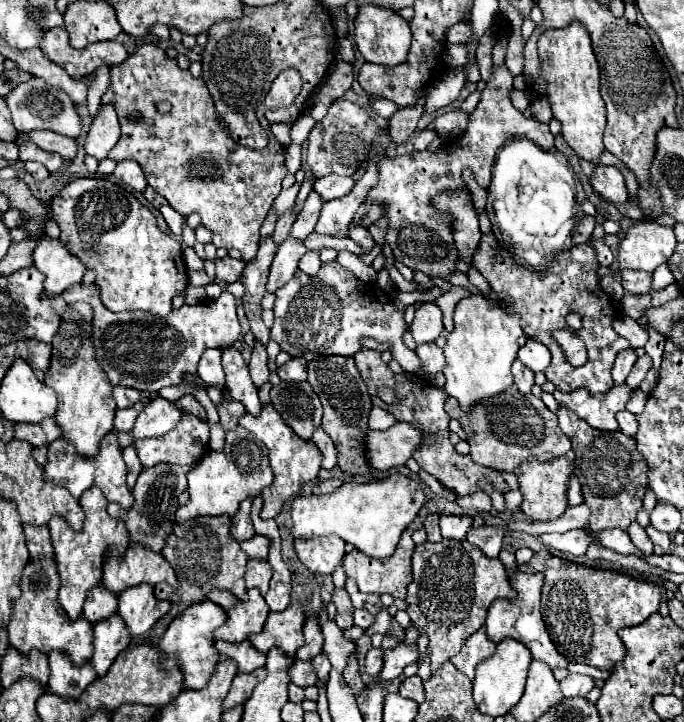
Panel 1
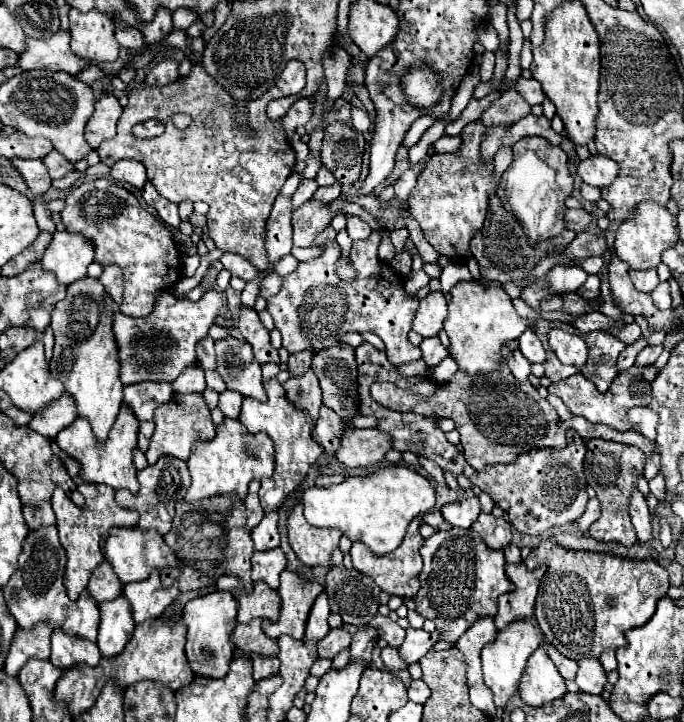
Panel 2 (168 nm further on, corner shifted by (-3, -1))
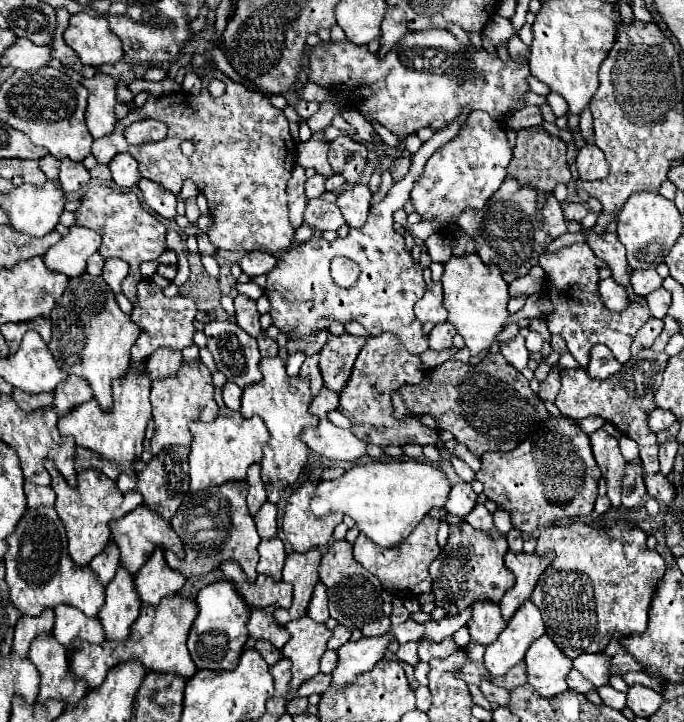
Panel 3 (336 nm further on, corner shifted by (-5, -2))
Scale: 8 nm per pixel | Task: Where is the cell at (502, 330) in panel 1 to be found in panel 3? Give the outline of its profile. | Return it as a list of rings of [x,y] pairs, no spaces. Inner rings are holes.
[[[479,254],[451,256],[445,262],[441,282],[445,290],[443,306],[449,312],[449,322],[463,336],[465,346],[471,350],[471,356],[477,356],[479,352],[491,348],[495,336],[503,330],[509,316],[507,312],[509,292],[507,284],[501,278],[499,268],[495,264],[483,264]]]

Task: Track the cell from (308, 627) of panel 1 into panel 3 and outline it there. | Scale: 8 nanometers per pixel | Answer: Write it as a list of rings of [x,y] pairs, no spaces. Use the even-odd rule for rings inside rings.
[[[317,582],[315,586],[315,592],[313,592],[313,598],[309,602],[309,608],[307,608],[307,614],[317,620],[317,622],[325,622],[329,618],[329,610],[327,610],[327,588],[323,582]]]

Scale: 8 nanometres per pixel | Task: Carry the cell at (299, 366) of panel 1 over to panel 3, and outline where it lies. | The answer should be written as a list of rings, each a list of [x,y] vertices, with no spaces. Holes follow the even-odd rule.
[[[321,330],[317,334],[311,334],[309,338],[297,338],[297,342],[293,342],[293,338],[289,338],[287,352],[293,354],[293,352],[301,350],[307,356],[313,356],[313,354],[317,354],[323,348],[323,344],[327,342],[327,336],[329,336],[329,330]]]

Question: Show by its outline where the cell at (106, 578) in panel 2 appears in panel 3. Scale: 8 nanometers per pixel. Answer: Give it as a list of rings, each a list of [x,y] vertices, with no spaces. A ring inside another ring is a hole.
[[[111,540],[109,546],[105,546],[105,550],[101,554],[97,554],[97,558],[93,558],[93,562],[89,562],[89,566],[103,584],[109,584],[119,566],[119,558],[121,558],[121,554],[117,554],[117,546],[113,546],[113,540]]]

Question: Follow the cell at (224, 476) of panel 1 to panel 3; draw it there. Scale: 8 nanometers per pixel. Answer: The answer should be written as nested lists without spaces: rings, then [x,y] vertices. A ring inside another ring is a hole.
[[[219,408],[219,414],[213,422],[191,422],[189,432],[193,436],[189,454],[191,490],[201,490],[229,480],[245,480],[247,468],[253,462],[261,462],[263,444],[269,440],[269,432],[259,416],[245,418],[229,408]]]

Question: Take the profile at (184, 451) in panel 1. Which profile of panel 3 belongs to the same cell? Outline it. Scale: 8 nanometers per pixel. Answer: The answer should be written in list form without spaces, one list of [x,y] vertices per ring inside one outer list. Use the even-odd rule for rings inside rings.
[[[199,358],[193,362],[183,360],[175,376],[151,382],[151,406],[153,406],[153,422],[155,422],[155,436],[151,440],[153,454],[157,454],[161,448],[171,446],[171,444],[189,446],[191,432],[187,424],[193,420],[211,422],[219,410],[217,402],[213,400],[211,372],[205,368],[205,364]]]

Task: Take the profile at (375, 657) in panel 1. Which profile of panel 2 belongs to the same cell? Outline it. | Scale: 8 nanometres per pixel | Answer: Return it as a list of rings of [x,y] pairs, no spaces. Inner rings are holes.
[[[385,647],[385,649],[381,651],[381,661],[383,661],[383,665],[385,665],[387,669],[391,669],[391,671],[405,669],[405,663],[403,663],[403,659],[399,657],[397,649],[393,649],[393,647]]]

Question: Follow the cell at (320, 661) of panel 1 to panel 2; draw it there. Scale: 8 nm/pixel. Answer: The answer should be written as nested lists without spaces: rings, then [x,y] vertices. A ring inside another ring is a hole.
[[[331,629],[327,633],[327,637],[323,637],[323,641],[317,643],[317,653],[323,659],[333,659],[337,653],[341,653],[343,649],[349,647],[349,641],[345,637],[341,637],[339,633],[349,633],[345,629]]]

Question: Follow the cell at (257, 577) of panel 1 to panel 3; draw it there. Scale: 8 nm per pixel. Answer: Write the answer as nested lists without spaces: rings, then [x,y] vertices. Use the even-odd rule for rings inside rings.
[[[271,538],[271,540],[261,540],[259,544],[259,564],[257,564],[257,572],[259,574],[269,574],[275,580],[281,580],[281,570],[283,570],[283,562],[285,562],[285,548],[283,542],[279,538]]]

